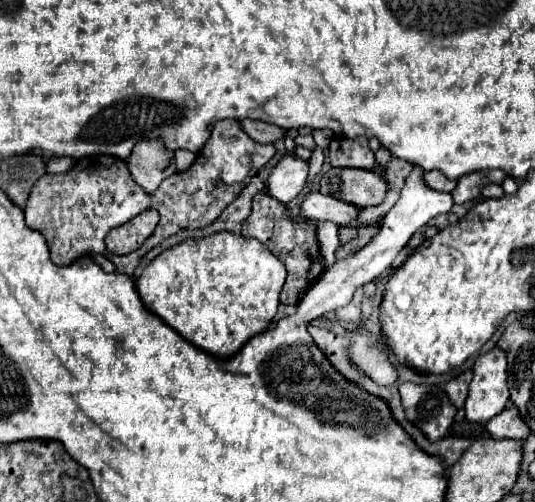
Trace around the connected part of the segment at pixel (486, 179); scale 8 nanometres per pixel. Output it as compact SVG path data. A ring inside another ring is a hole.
M493 169L493 171L475 171L475 173L469 173L469 175L463 175L461 179L457 179L457 187L453 189L455 191L455 203L467 203L467 201L475 201L481 197L481 189L491 185L491 183L497 183L501 185L505 179L505 173L499 171L499 169Z

